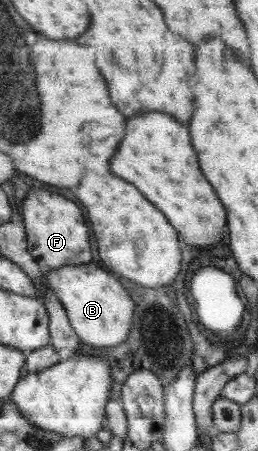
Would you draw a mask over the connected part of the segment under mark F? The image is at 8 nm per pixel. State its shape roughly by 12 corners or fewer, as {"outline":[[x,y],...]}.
{"outline":[[30,190],[21,215],[42,272],[92,260],[82,210]]}

